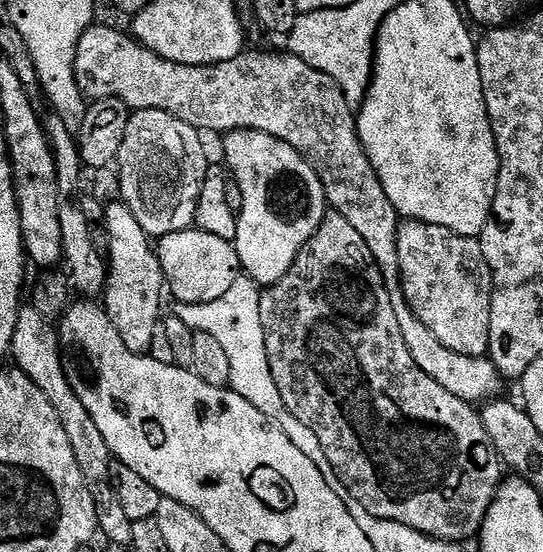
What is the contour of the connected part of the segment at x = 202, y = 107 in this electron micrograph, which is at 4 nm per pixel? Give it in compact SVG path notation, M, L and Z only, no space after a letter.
M94 25L83 33L75 53L75 81L79 81L79 89L86 100L118 99L127 104L133 111L155 109L163 113L171 113L171 117L179 117L187 125L197 131L238 131L250 127L263 133L271 133L271 137L279 137L287 141L287 145L295 148L299 154L315 169L319 181L325 187L325 202L332 210L338 211L367 241L367 249L371 249L371 257L381 270L381 276L391 297L391 309L395 309L395 317L399 320L399 329L403 332L403 342L415 360L415 365L431 377L431 381L443 385L447 393L455 393L463 401L474 405L482 401L492 400L502 394L503 380L499 369L484 355L467 357L455 353L455 349L447 349L436 337L415 317L413 310L407 305L405 294L401 288L401 270L397 253L397 210L387 201L387 193L383 193L383 185L367 157L357 132L357 117L354 108L347 105L339 85L327 77L327 73L319 73L319 69L311 69L307 61L299 61L299 57L277 51L252 51L246 49L241 54L231 57L231 61L223 61L215 65L200 67L199 65L179 65L175 61L167 61L147 49L133 38L132 34L116 31L113 27Z

